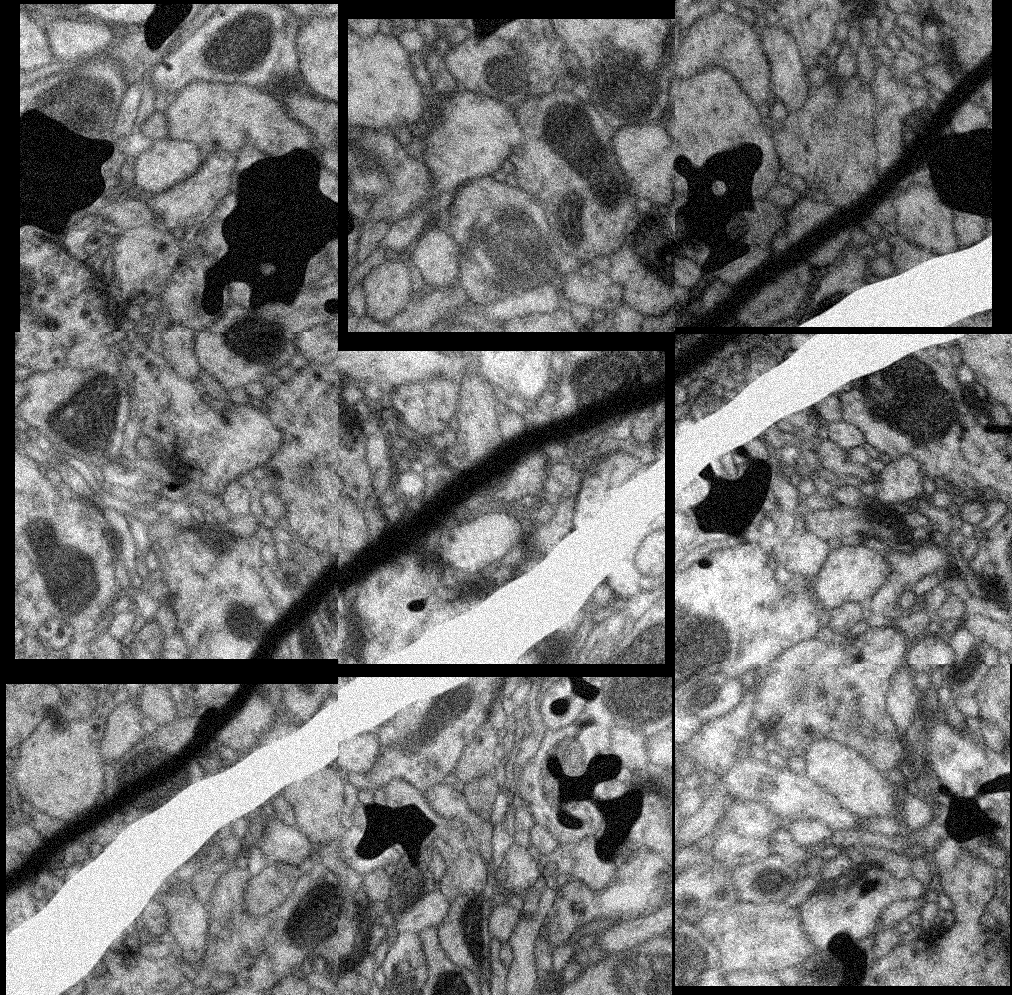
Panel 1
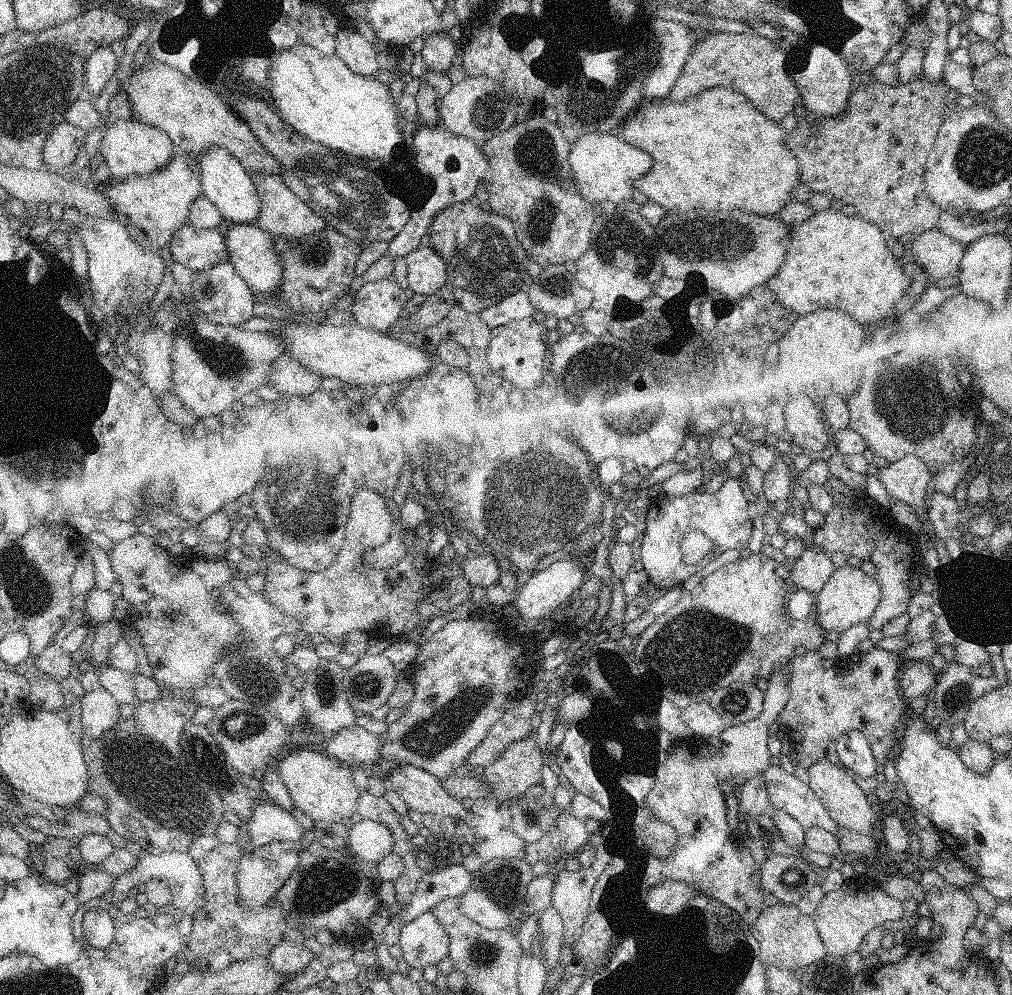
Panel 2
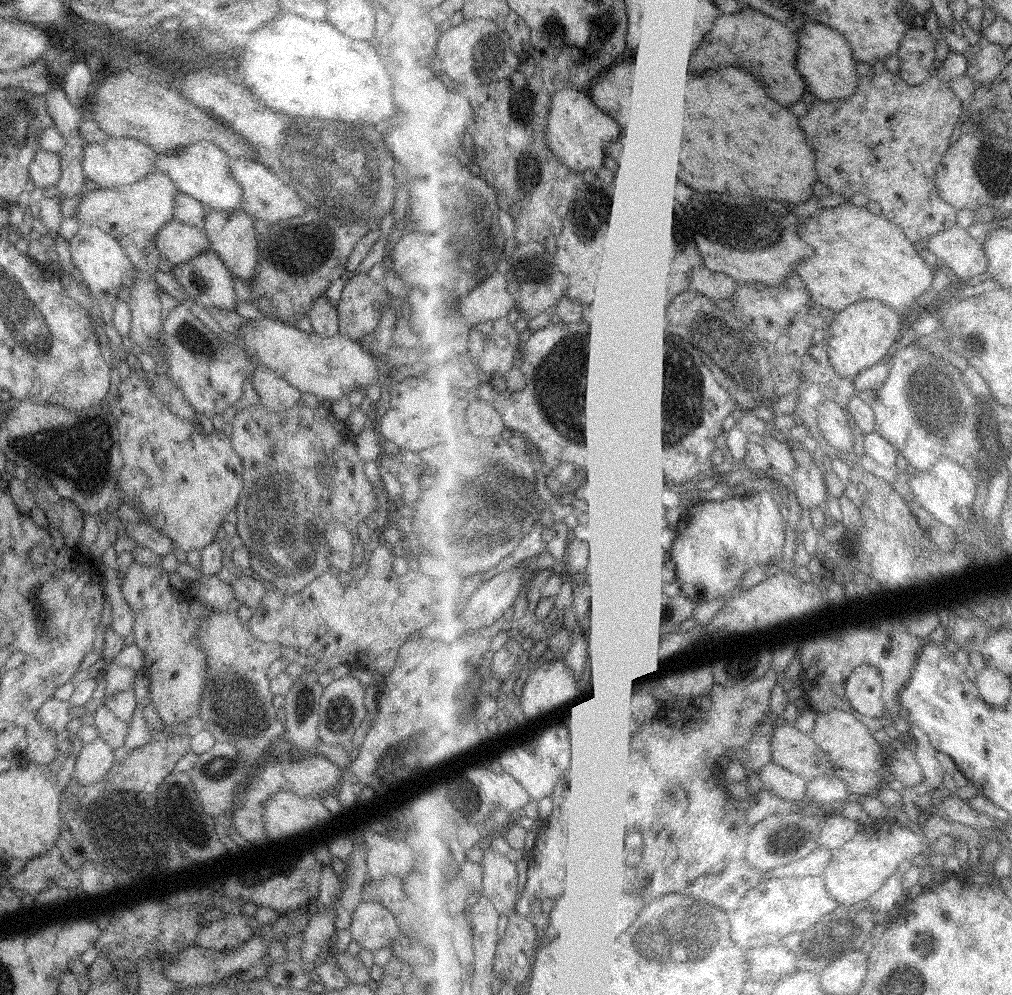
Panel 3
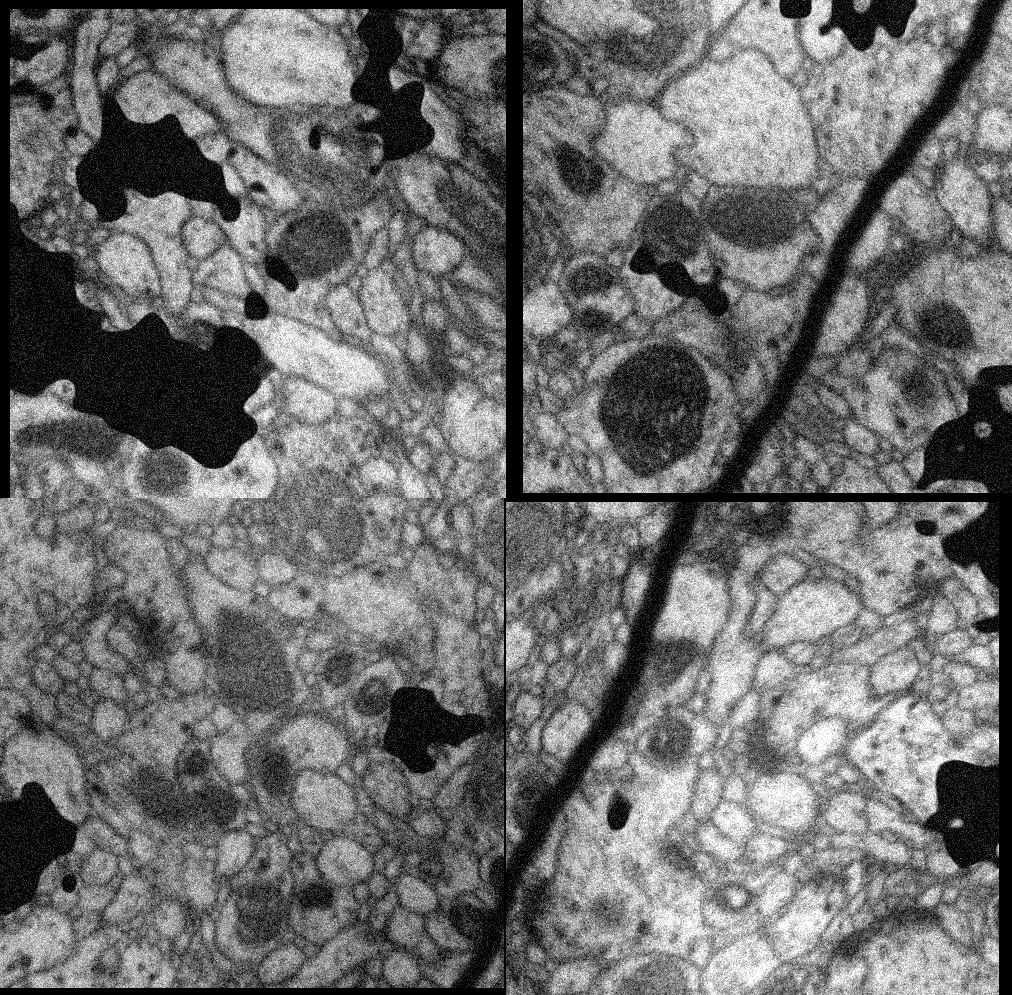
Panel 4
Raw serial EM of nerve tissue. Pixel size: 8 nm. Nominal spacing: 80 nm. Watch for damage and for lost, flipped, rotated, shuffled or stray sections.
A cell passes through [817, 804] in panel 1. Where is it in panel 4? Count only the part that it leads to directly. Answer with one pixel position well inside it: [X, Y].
[729, 817]

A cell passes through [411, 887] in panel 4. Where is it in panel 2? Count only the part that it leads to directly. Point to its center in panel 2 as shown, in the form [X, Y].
[451, 881]

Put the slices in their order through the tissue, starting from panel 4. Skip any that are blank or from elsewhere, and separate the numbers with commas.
4, 3, 2, 1

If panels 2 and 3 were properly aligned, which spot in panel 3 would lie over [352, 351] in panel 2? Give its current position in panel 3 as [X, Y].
[336, 362]

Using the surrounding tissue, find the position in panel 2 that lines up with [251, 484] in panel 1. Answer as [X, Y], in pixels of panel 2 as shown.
[239, 509]

